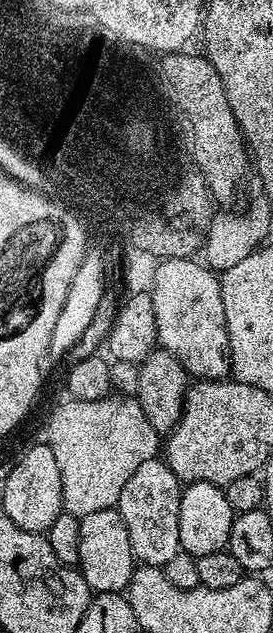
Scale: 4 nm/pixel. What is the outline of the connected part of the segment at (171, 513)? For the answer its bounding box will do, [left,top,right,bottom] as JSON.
[115,459,182,567]

